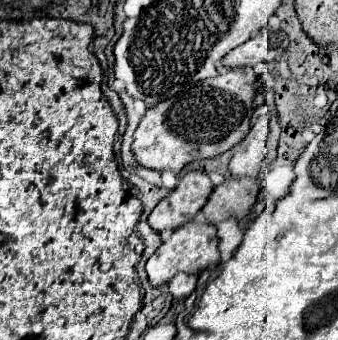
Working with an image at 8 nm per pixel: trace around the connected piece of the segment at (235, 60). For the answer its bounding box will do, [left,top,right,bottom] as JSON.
[222,27,282,67]

